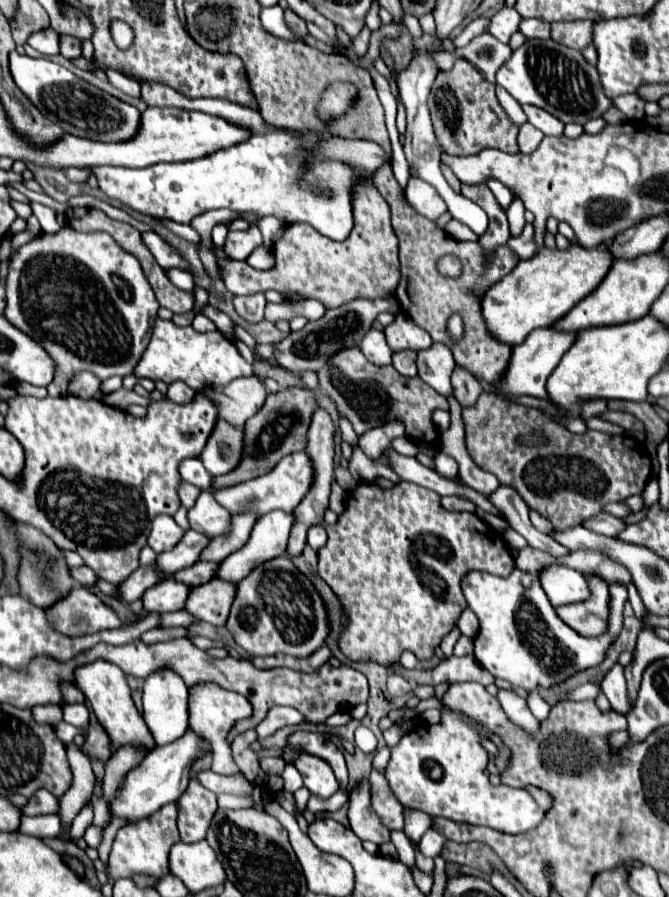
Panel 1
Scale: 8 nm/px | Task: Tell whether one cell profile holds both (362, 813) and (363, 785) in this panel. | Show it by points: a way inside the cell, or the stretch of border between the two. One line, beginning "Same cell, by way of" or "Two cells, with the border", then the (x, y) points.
Same cell, by way of (363, 799)

